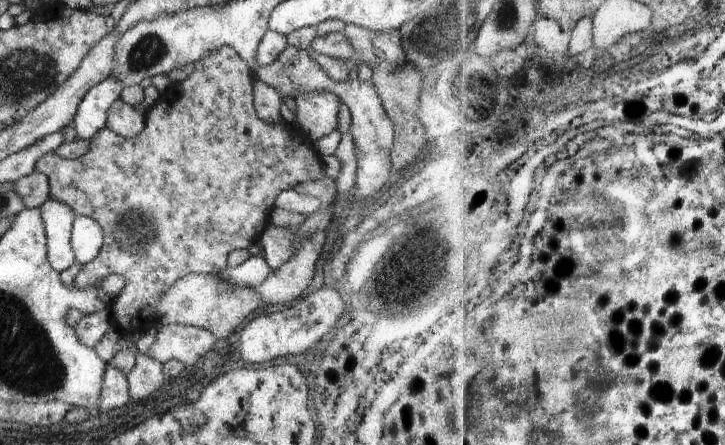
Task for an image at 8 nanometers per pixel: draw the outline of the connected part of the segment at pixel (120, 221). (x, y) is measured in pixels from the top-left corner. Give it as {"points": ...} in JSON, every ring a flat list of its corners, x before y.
{"points":[[232,46,218,47,212,52,208,52,206,58,202,58,196,63,194,72,178,84,173,82,165,92,161,93,158,100,151,106,145,115,144,130,134,138,122,138,116,132,108,128,99,130,90,139,90,150,76,159,62,158,54,150,44,154,35,164,36,172,46,175,50,180,49,190,51,198,58,202,68,204,75,214,85,216,97,222,103,230,103,245,98,252,98,256,90,262,83,264,73,281,74,288,90,288,97,286,101,280,110,274,120,274,126,280,125,287,110,302,111,318,114,326,119,330,122,336,138,337,140,335,149,334,156,330,156,304,160,302,162,294,168,292,180,278,184,278,186,274,209,274,216,275,224,272,227,267,228,254,232,250,247,249,252,242,256,242,262,234,262,230,270,223,270,210,274,208,274,200,280,192,293,190,298,184,308,181,322,180,325,177,324,165,321,162,313,142,304,134,304,131,297,129,295,126,289,125,284,118,280,119,278,124,266,124,258,118,256,110,254,110,253,86,254,78,252,72,246,66,246,62,236,54,236,50]]}

